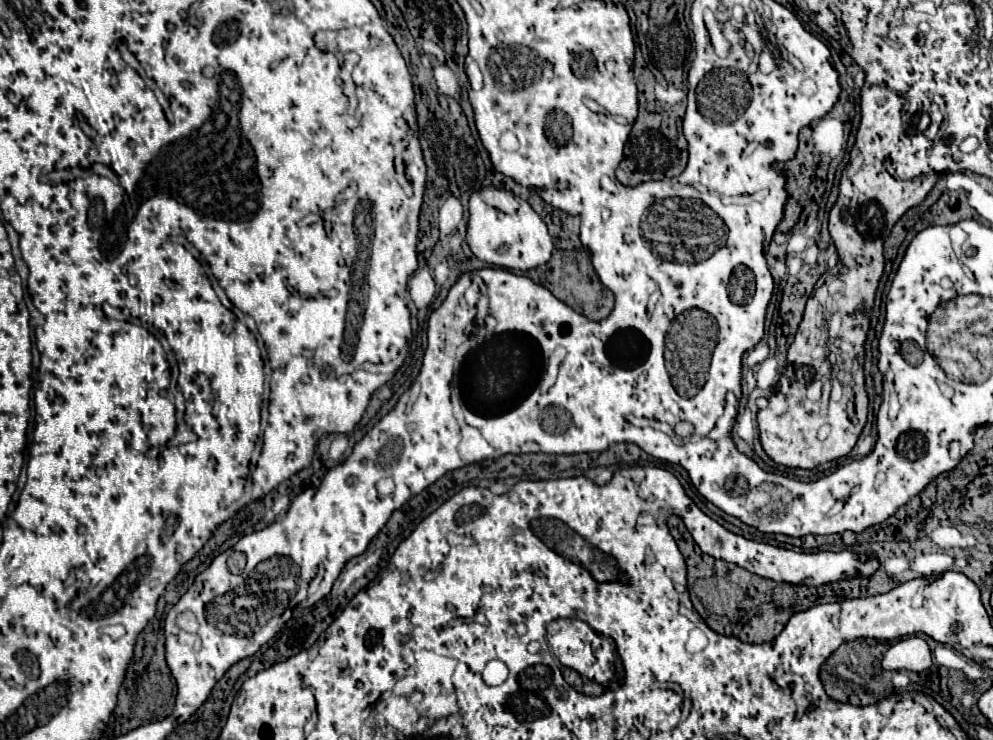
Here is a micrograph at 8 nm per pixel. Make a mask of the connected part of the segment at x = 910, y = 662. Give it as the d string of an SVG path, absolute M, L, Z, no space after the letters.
M906 637L902 641L898 641L896 645L892 645L884 659L882 659L882 667L886 671L926 671L932 665L932 655L928 649L928 643L922 637Z

